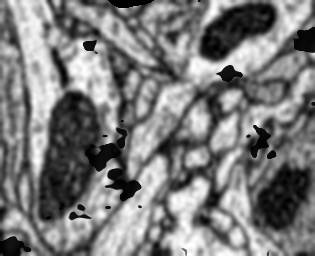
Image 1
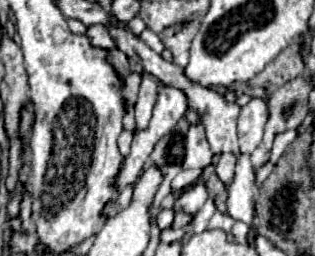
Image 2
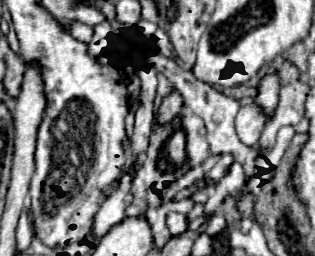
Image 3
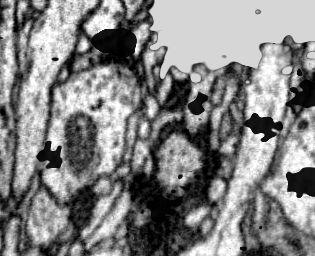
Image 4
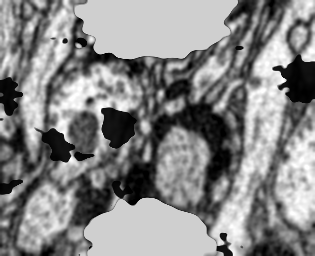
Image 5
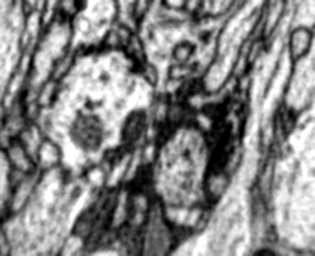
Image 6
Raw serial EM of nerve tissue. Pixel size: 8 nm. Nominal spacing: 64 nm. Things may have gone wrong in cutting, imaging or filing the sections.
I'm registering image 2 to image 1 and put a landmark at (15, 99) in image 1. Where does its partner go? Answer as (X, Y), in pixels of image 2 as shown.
(16, 95)

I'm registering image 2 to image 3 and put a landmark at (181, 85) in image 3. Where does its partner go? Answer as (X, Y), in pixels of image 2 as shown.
(179, 86)

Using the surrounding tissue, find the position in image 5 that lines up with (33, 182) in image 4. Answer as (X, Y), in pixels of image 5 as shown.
(36, 180)

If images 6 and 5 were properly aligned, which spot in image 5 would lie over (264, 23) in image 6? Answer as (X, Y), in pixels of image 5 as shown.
(263, 23)

